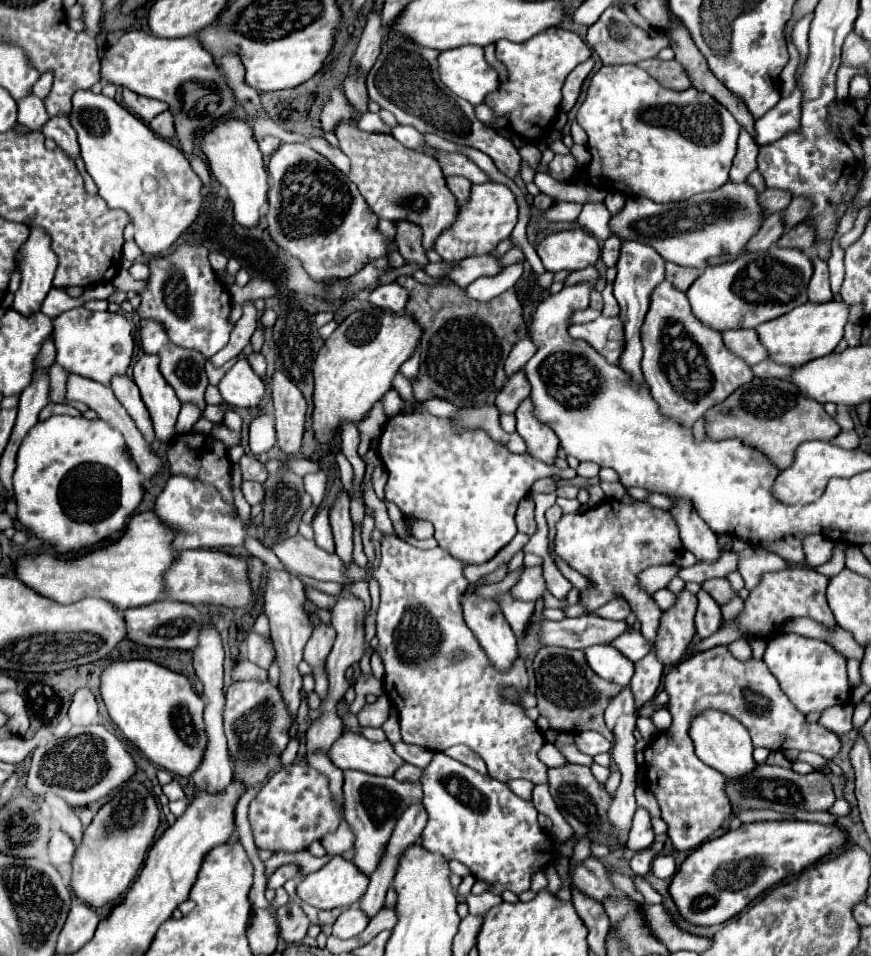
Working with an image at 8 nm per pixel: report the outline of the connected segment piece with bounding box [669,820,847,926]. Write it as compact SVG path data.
M751 822L741 824L737 830L729 830L723 836L711 838L709 842L703 842L699 848L695 848L687 860L681 864L679 872L673 876L669 884L669 894L681 914L683 920L695 926L715 926L723 924L735 914L739 914L753 898L757 898L761 892L771 888L773 884L781 882L783 878L791 874L799 874L815 860L841 850L847 836L841 832L835 824L823 826L813 822Z

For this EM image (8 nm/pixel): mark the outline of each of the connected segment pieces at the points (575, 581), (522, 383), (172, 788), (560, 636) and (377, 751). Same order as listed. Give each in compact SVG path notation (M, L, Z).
M557 558L557 566L559 566L559 570L561 570L561 574L575 586L575 588L579 588L579 590L585 590L587 586L589 586L589 580L583 576L583 574L579 574L577 570L573 570L569 564L565 564L561 558Z
M519 370L517 374L513 374L513 376L505 382L503 390L497 394L495 406L497 406L497 410L499 410L501 414L515 414L517 406L519 406L527 396L529 396L529 384L527 384L527 380L525 380L523 370Z
M175 780L163 786L163 794L165 794L169 800L183 800L183 798L185 798L185 794L183 794L181 786L179 786Z
M593 614L579 618L565 618L561 622L545 620L541 628L541 642L547 646L561 646L569 650L585 650L593 644L611 644L621 632L631 630L625 620L605 620Z
M353 732L343 736L345 738L339 738L329 750L331 762L341 770L353 768L367 774L393 776L395 770L405 764L405 760L397 756L389 740L369 742L367 738Z

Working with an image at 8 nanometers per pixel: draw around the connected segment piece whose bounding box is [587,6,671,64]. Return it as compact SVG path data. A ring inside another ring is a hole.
M609 6L587 32L587 44L599 54L603 64L635 64L639 60L653 58L653 56L657 56L657 52L661 48L671 46L671 42L669 42L669 38L665 34L657 36L657 38L651 38L651 40L649 38L651 36L647 36L637 26L633 26L629 22L629 18L617 6Z

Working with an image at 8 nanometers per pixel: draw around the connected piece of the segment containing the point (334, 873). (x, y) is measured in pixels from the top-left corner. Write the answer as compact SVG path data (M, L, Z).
M333 856L321 870L307 874L299 882L297 894L303 902L319 910L347 908L351 904L339 902L359 902L361 894L365 894L365 886L369 886L369 878L365 878L351 860Z

